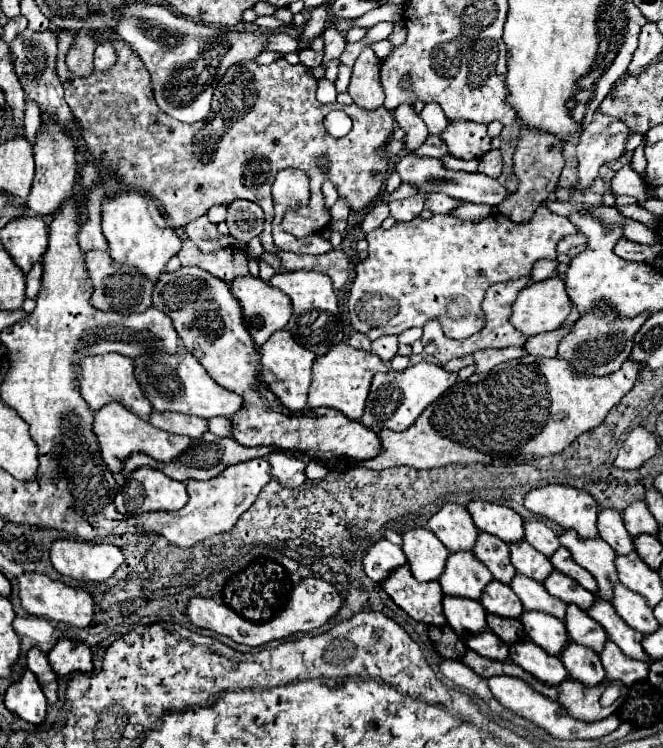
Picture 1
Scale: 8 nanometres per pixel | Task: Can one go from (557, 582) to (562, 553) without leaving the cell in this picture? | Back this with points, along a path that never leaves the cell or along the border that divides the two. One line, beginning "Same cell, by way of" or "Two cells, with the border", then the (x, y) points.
Two cells, with the border (554, 570), (568, 575), (568, 577), (577, 581), (584, 589), (597, 594)

